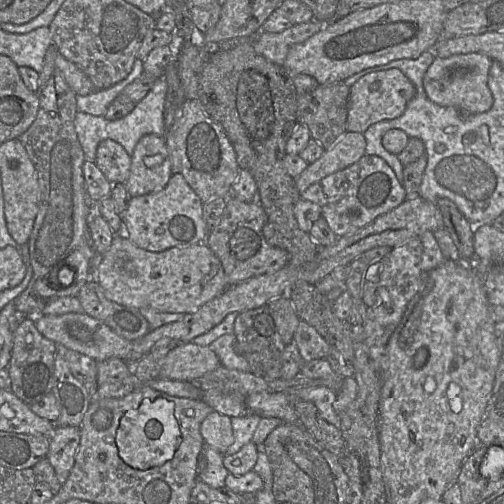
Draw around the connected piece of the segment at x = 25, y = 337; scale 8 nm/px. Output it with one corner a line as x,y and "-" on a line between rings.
21,318
14,332
7,375
10,379
10,390
27,405
31,405
51,392
57,352
58,345
39,332
35,325
35,318

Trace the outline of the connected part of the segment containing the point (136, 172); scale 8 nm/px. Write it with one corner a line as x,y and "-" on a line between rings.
147,134
136,144
131,155
125,187
133,196
162,190
172,175
171,157
164,137

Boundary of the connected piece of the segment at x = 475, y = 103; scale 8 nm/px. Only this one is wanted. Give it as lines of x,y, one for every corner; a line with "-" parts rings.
482,53
457,54
447,58
435,57
423,78
424,91
429,100
465,113
484,113
493,105
488,86
489,70
493,61

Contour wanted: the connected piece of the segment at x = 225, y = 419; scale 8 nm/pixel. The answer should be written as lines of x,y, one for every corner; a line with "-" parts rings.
213,411
201,423
200,432
205,445
225,455
234,442
231,417

